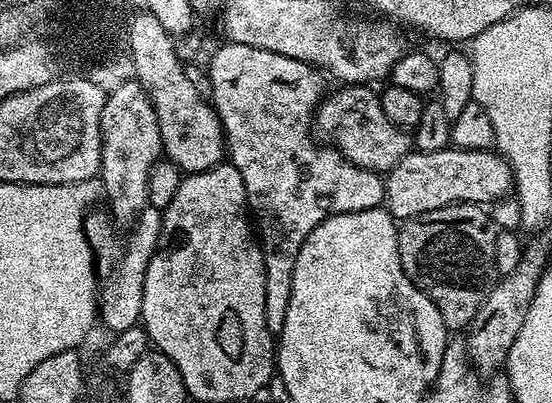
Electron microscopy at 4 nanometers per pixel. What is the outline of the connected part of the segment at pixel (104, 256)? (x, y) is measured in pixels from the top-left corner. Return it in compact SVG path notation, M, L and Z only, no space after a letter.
M150 205L145 209L137 228L130 233L126 243L117 236L117 231L113 228L113 219L107 212L93 209L85 216L85 234L88 235L95 254L95 267L104 276L99 287L99 319L100 322L105 322L105 327L110 333L131 329L142 322L145 274L148 263L158 250L157 238L163 234L162 212Z

